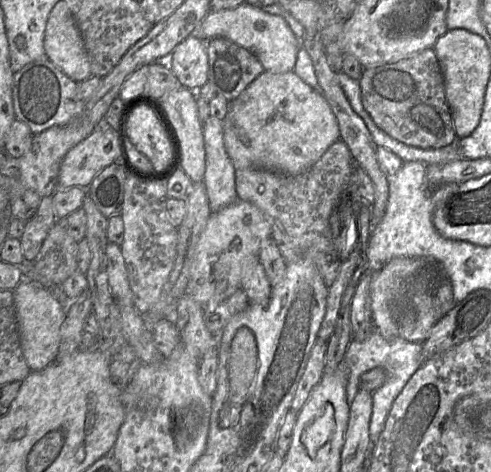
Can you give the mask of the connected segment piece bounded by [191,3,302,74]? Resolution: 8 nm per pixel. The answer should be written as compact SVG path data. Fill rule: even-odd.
M243 3L233 9L210 11L191 35L208 41L213 38L228 39L249 50L259 59L264 70L280 74L293 71L301 41L294 35L287 22L281 17Z

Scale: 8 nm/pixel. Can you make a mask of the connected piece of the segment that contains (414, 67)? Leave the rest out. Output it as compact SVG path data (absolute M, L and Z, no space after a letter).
M433 48L423 49L394 63L363 69L358 80L366 112L392 138L423 149L441 148L457 139L443 74Z

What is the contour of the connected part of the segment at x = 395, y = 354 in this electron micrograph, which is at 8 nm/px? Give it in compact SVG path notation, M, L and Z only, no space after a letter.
M375 329L362 341L354 339L350 341L342 361L342 367L345 368L348 375L346 395L349 404L353 402L360 390L360 378L365 372L376 367L382 367L386 372L384 384L372 392L373 409L369 429L373 445L375 445L384 429L386 419L396 397L423 364L422 345L418 342L409 342L401 337L385 338Z

